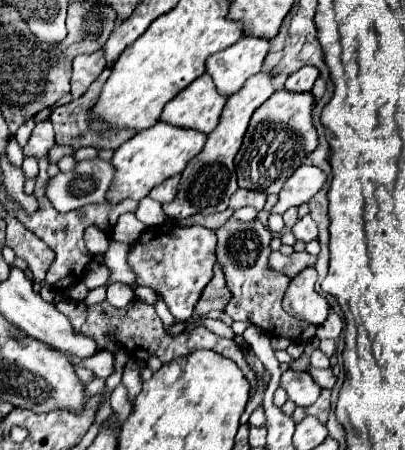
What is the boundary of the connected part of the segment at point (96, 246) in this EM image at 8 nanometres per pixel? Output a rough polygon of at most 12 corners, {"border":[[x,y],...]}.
{"border":[[96,228],[84,234],[90,254],[104,254],[108,236]]}

